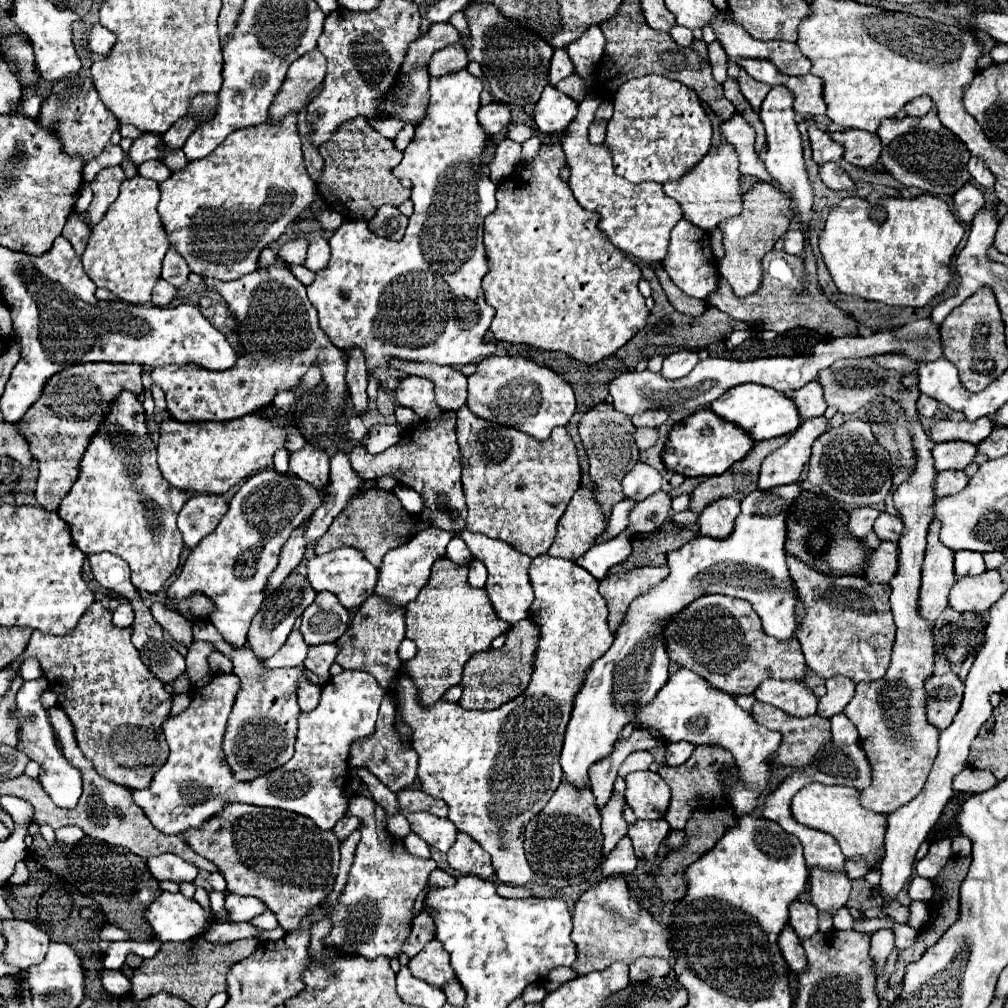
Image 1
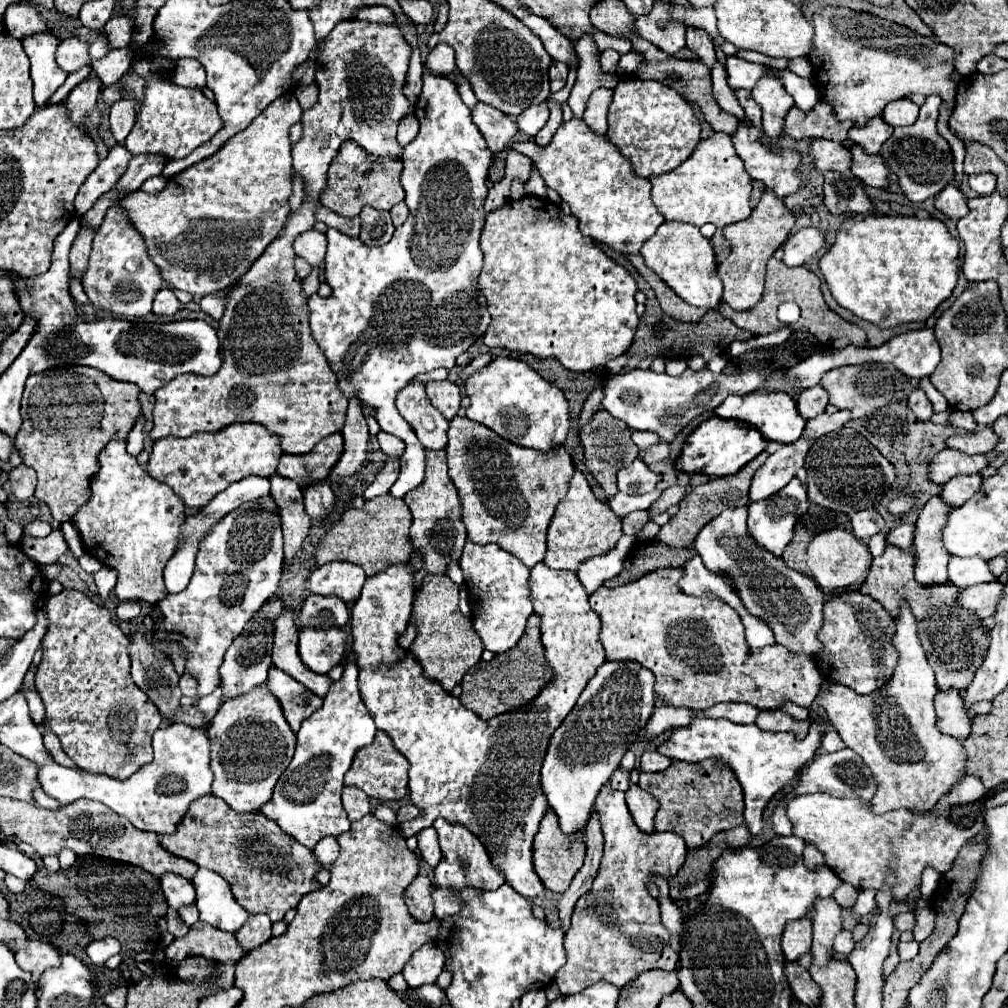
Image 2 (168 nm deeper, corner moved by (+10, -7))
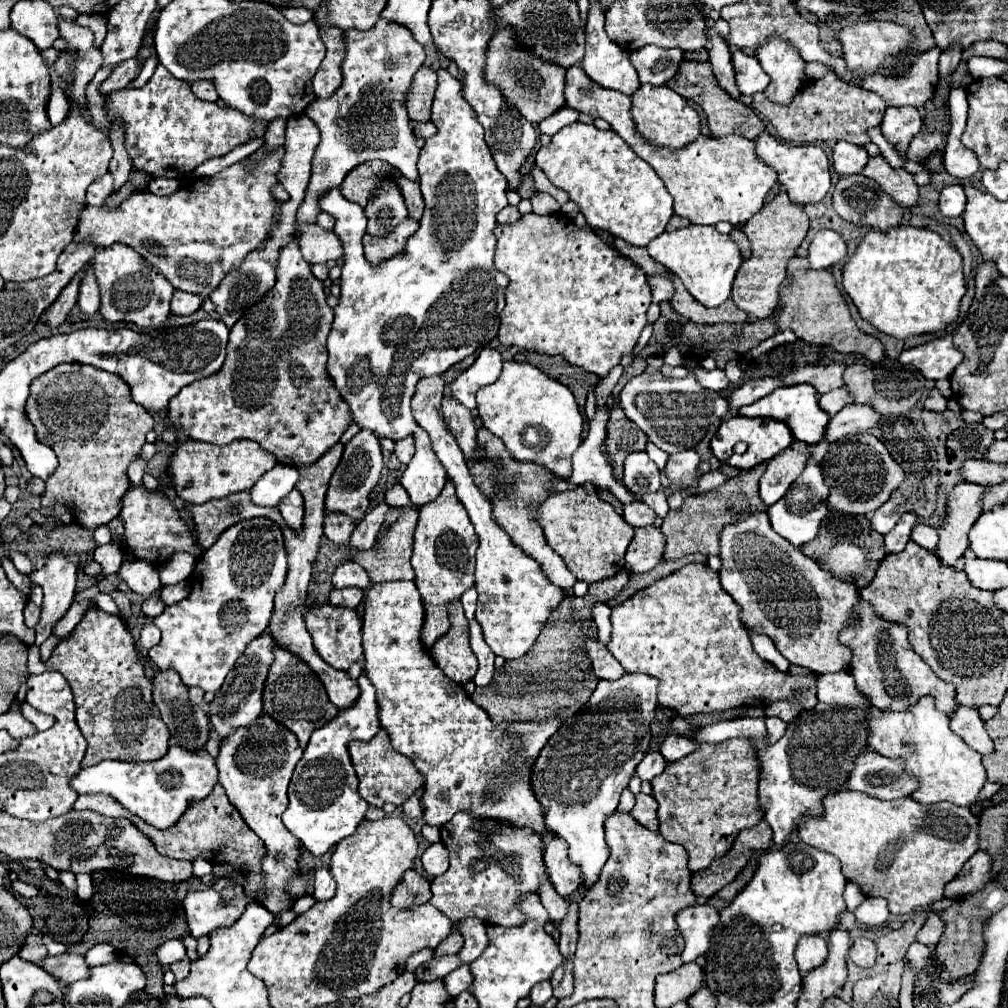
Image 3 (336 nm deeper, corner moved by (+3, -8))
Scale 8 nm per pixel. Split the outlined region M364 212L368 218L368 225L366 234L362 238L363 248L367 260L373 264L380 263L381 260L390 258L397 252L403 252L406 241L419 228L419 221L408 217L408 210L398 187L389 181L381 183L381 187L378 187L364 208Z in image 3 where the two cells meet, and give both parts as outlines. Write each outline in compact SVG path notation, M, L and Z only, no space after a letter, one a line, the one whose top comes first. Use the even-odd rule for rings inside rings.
M389 181L381 183L364 212L368 218L366 233L379 238L392 234L398 224L408 217L408 210L398 187Z
M407 217L389 236L379 238L371 234L364 234L362 242L367 260L377 264L381 260L394 256L397 252L403 252L406 241L418 231L418 228L419 221Z

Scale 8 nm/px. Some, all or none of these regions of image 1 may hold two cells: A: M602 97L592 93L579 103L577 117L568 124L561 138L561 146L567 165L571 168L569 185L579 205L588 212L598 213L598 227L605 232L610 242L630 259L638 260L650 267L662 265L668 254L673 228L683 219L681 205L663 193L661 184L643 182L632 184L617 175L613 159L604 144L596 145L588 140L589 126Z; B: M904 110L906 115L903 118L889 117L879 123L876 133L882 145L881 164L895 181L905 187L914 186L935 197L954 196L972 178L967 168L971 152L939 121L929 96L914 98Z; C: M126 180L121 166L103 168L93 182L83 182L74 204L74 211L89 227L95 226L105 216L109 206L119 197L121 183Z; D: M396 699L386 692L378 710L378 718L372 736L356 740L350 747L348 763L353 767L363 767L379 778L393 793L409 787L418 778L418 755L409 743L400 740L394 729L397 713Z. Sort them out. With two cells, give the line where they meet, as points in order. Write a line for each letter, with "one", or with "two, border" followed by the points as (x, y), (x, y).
A: one
B: two, border (933, 108), (920, 117), (906, 115)
C: two, border (90, 184), (90, 204), (84, 211), (78, 212)
D: one

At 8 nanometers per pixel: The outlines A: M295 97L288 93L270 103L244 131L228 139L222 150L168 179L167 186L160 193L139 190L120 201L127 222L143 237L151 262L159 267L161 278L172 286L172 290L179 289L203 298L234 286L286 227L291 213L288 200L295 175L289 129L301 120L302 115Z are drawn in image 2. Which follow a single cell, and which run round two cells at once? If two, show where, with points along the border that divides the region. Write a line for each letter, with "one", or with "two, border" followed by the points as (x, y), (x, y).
A: one

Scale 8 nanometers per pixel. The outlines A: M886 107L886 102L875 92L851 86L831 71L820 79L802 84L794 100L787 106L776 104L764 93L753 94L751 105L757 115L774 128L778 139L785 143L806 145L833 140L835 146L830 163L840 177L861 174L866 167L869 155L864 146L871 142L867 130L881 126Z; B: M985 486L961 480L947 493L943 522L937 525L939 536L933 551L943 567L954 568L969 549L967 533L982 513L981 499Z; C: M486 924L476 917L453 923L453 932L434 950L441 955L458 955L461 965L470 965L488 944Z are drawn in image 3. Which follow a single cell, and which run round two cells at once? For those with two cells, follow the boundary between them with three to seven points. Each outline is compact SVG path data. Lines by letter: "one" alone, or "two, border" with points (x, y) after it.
A: two, border (835, 142), (844, 139), (863, 147)
B: one
C: two, border (459, 923), (458, 930), (463, 943), (457, 952), (458, 954)

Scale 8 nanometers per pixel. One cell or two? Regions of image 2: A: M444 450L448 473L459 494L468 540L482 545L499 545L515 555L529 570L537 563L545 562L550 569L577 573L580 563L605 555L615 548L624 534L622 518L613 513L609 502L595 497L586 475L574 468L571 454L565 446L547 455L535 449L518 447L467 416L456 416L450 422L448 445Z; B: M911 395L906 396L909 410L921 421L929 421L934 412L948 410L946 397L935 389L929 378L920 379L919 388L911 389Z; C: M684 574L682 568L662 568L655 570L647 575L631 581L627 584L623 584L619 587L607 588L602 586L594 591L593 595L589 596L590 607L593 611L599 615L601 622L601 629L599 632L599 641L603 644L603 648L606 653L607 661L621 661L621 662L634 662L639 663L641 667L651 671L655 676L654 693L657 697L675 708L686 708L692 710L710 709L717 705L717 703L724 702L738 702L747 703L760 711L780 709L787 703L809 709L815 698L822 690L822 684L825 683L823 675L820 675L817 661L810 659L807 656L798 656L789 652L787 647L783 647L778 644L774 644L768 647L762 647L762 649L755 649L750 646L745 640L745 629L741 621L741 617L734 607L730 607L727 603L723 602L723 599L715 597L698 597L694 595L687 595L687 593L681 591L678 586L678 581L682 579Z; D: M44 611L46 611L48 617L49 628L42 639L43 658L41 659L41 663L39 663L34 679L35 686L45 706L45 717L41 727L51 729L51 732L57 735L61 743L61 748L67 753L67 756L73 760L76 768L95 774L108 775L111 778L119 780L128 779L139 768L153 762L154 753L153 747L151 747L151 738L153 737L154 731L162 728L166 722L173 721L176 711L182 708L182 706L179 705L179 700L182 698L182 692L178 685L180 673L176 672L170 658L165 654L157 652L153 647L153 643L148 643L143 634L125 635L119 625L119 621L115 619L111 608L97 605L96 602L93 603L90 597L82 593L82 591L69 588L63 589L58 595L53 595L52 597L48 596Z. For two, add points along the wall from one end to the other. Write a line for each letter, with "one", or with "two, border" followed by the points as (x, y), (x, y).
A: two, border (575, 468), (568, 480), (566, 493), (555, 506), (548, 522), (544, 561)
B: two, border (919, 388), (928, 398), (934, 411)
C: one
D: two, border (129, 636), (128, 655), (131, 663), (130, 674), (132, 680), (144, 692), (166, 721)

